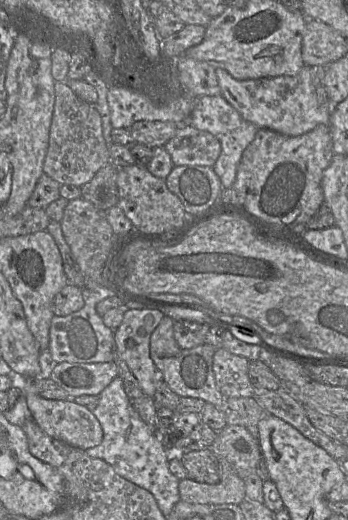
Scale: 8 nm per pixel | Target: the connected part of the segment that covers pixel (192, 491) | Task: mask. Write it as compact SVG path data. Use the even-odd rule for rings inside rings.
M217 458L220 482L205 484L189 478L179 481L181 501L192 504L236 504L246 499L244 481L237 475L232 466L222 458Z

